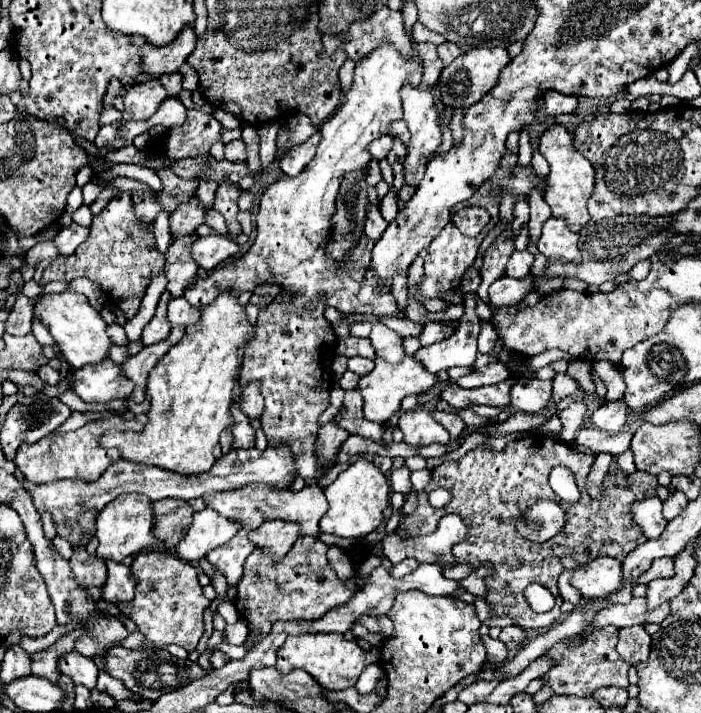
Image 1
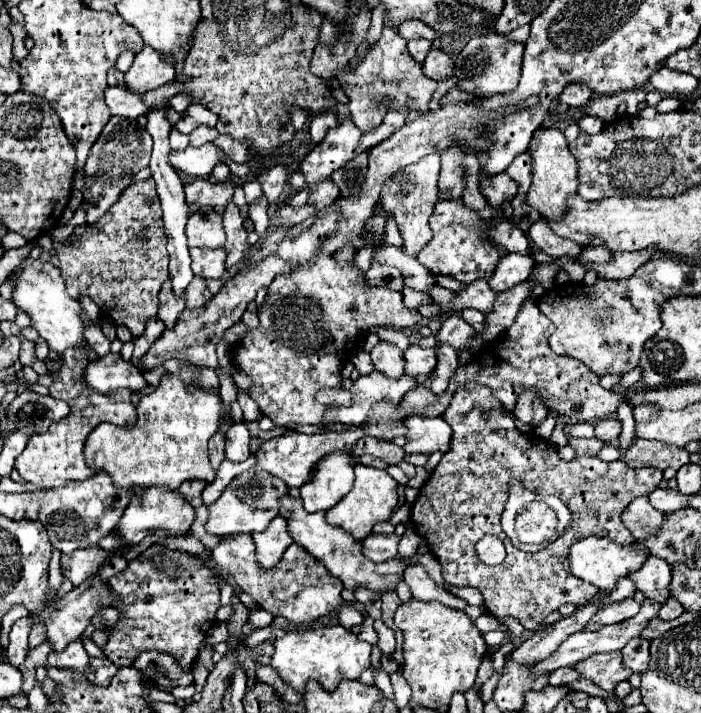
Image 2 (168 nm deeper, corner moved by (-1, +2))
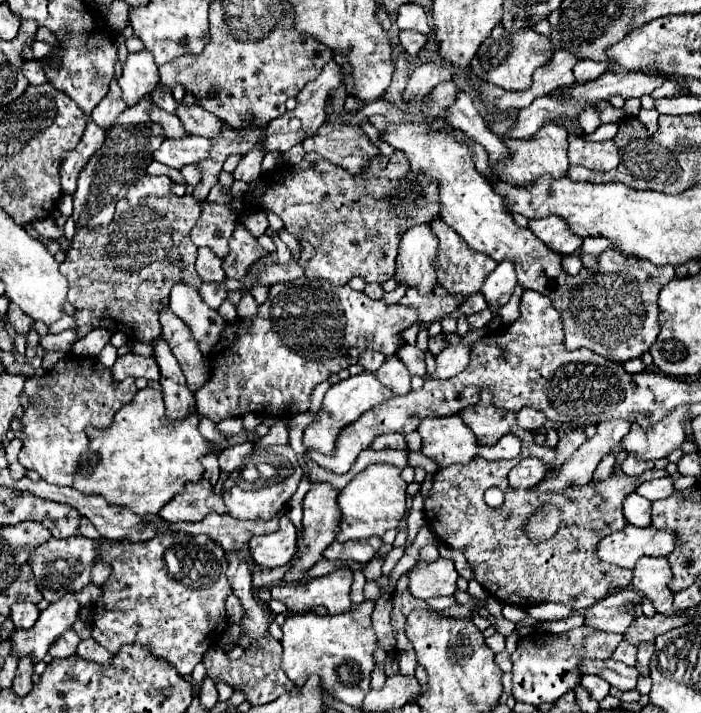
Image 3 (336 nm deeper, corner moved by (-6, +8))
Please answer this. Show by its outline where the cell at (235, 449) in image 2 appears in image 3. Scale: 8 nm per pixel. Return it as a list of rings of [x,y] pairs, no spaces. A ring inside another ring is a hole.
[[[245,442],[245,444],[237,444],[237,446],[231,446],[227,450],[223,450],[219,454],[219,468],[221,472],[225,474],[231,474],[241,462],[243,458],[253,450],[253,444],[251,442]]]

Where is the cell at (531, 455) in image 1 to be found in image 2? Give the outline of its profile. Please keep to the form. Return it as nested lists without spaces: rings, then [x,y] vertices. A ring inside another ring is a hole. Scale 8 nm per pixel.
[[[466,382],[464,386],[458,386],[458,390],[454,392],[454,398],[452,398],[448,410],[444,410],[444,414],[442,414],[444,422],[448,422],[452,432],[454,432],[452,434],[452,448],[442,456],[440,464],[434,468],[426,486],[420,488],[420,496],[412,506],[412,524],[418,530],[418,534],[426,540],[426,544],[430,546],[430,552],[438,558],[438,562],[442,566],[444,580],[448,584],[478,588],[480,594],[484,596],[484,608],[488,610],[488,614],[492,614],[494,618],[500,618],[500,620],[516,618],[526,630],[540,630],[544,618],[550,612],[558,610],[562,604],[572,602],[576,606],[584,606],[600,592],[596,586],[582,582],[582,580],[576,580],[568,572],[566,556],[568,556],[570,546],[574,542],[578,542],[580,538],[588,538],[588,536],[600,536],[600,538],[604,536],[604,538],[610,538],[622,546],[636,542],[632,538],[630,530],[620,520],[620,516],[636,496],[650,494],[652,490],[658,488],[658,482],[662,480],[662,472],[656,468],[634,468],[632,470],[632,468],[628,468],[628,464],[624,460],[604,462],[598,456],[590,456],[590,454],[584,454],[584,456],[578,456],[570,462],[564,462],[558,456],[558,450],[552,442],[548,442],[544,438],[536,438],[536,434],[522,434],[516,428],[506,430],[504,426],[508,426],[508,424],[504,418],[508,418],[512,422],[510,416],[500,416],[496,420],[496,426],[502,426],[502,428],[496,432],[490,430],[486,434],[484,420],[482,420],[484,406],[498,406],[498,400],[482,384]],[[510,480],[520,480],[524,484],[524,488],[528,488],[530,492],[558,494],[560,500],[572,510],[572,526],[556,542],[552,542],[536,554],[526,554],[526,552],[516,550],[500,528],[500,514],[506,506]],[[488,534],[500,536],[504,546],[506,546],[506,558],[498,566],[488,566],[476,558],[474,546],[482,536],[488,536]]]

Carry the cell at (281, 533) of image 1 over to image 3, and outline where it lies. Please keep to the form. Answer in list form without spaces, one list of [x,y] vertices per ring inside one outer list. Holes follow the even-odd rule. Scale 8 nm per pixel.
[[[281,516],[279,530],[273,534],[253,536],[249,542],[251,556],[259,566],[285,566],[297,552],[297,530],[287,516]]]

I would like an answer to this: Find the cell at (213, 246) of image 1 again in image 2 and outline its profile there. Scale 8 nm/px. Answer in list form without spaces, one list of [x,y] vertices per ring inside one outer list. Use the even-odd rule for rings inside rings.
[[[190,248],[192,272],[202,278],[222,278],[226,272],[224,248]]]

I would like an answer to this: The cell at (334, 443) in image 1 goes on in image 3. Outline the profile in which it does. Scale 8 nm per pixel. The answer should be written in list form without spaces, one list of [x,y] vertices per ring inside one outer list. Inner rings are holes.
[[[319,484],[319,486],[311,486],[311,490],[307,492],[305,500],[303,500],[303,532],[301,532],[301,542],[299,542],[299,552],[293,560],[293,566],[287,570],[287,574],[283,576],[285,582],[303,582],[305,580],[305,572],[309,568],[313,568],[321,558],[323,558],[323,550],[335,540],[337,534],[337,522],[339,522],[339,508],[337,508],[337,490],[329,484]]]

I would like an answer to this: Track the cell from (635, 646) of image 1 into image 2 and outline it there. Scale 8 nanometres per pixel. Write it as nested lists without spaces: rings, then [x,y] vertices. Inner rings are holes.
[[[632,638],[624,650],[624,666],[628,666],[632,672],[644,672],[650,662],[650,642],[644,638]]]

